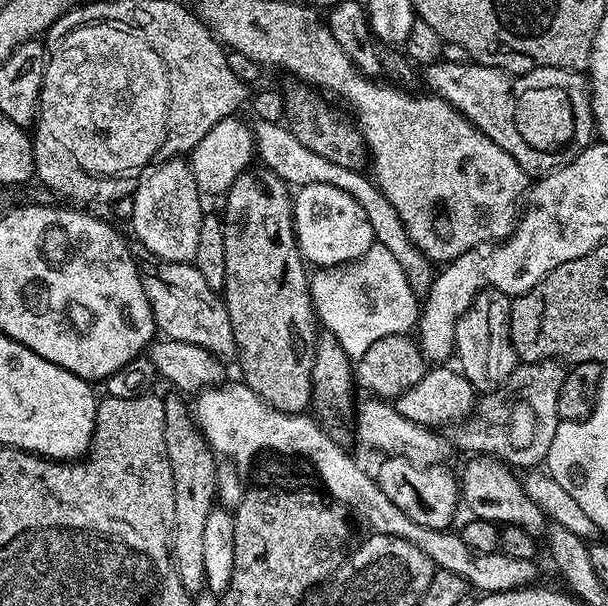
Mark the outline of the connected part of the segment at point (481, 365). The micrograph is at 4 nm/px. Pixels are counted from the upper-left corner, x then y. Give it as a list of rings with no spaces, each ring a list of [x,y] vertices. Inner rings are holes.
[[[486,288],[475,296],[475,301],[467,307],[467,312],[455,327],[455,355],[458,371],[474,387],[476,393],[486,394],[500,388],[514,374],[517,357],[511,345],[511,302],[512,297],[504,292]]]

